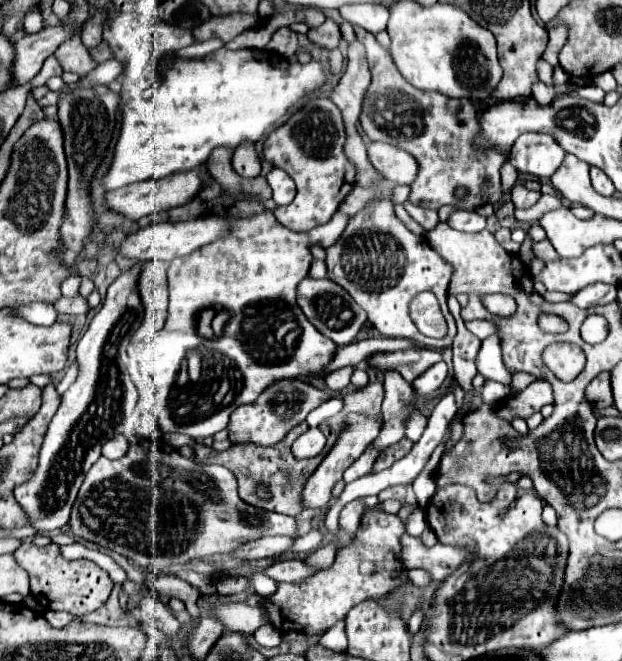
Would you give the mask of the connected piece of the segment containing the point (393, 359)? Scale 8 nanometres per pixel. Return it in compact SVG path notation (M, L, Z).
M416 347L397 352L379 352L367 358L367 362L379 370L397 370L407 382L413 382L429 366L441 360L442 356L436 350Z

